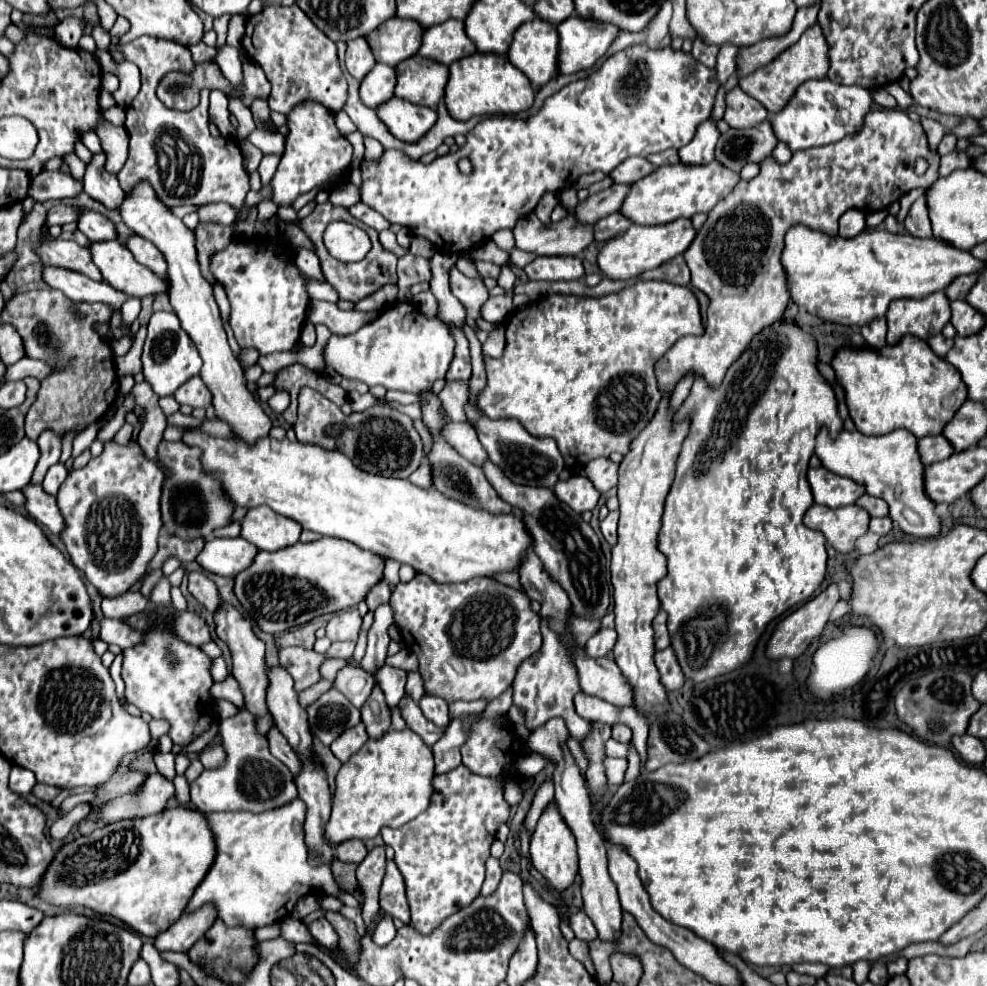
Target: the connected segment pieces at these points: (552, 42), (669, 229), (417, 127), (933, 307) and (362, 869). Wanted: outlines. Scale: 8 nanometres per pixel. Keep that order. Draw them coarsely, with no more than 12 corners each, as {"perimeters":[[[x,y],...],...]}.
{"perimeters":[[[557,26],[517,28],[509,60],[535,88],[557,78]],[[689,218],[631,226],[601,248],[611,280],[631,280],[683,254]],[[393,96],[377,108],[389,132],[417,142],[437,112]],[[945,292],[893,300],[889,344],[905,334],[927,340],[951,320]],[[385,848],[369,850],[357,868],[363,918],[373,926],[385,876]]]}

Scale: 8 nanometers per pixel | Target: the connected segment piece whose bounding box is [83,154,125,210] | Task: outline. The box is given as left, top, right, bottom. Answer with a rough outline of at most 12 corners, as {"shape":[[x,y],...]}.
{"shape":[[93,154],[83,188],[107,210],[125,198],[117,176],[105,172],[105,154]]}

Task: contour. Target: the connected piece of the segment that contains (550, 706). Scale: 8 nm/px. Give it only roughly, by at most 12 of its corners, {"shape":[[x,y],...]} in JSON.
{"shape":[[541,620],[541,648],[523,660],[513,704],[529,730],[561,716],[581,740],[581,690],[573,652]]}

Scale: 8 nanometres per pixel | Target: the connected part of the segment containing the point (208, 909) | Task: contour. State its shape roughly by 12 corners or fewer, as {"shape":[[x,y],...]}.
{"shape":[[213,904],[185,912],[155,938],[157,950],[187,952],[217,920]]}

